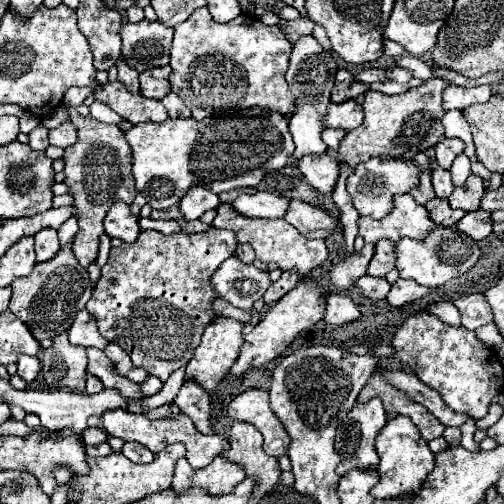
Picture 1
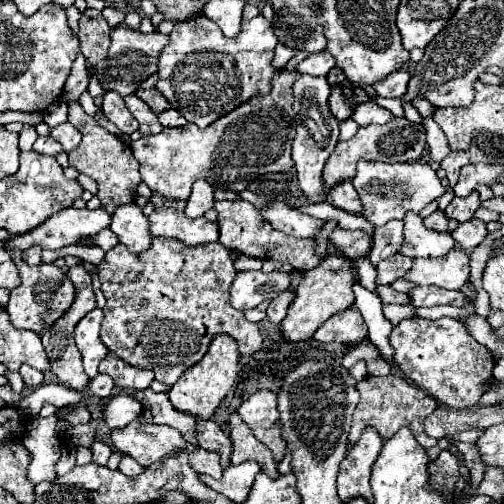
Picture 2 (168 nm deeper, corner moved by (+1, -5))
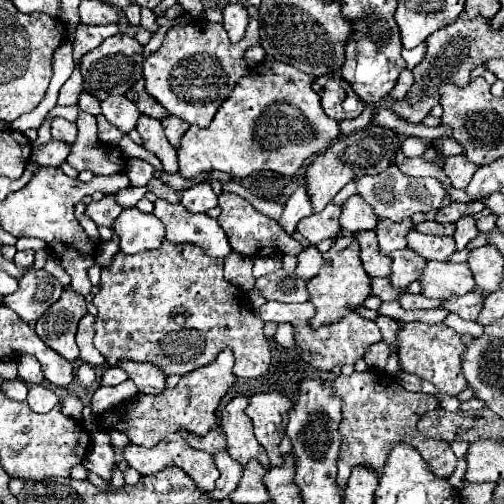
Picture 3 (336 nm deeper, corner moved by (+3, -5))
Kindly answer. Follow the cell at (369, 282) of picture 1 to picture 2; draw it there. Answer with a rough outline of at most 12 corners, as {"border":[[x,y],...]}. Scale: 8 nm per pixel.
{"border":[[377,285],[383,305],[407,305],[407,293],[397,293],[391,285]]}

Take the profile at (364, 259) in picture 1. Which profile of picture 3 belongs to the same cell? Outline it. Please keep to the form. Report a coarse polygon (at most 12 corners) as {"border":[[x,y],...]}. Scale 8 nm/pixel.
{"border":[[381,219],[375,233],[383,255],[407,247],[411,219]]}

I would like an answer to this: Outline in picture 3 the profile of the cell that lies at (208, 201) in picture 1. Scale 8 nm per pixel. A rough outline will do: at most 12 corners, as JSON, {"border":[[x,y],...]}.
{"border":[[207,181],[181,193],[191,213],[217,207],[217,195]]}

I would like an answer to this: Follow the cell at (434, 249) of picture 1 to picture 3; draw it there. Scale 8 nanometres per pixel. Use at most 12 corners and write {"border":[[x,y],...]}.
{"border":[[429,261],[423,295],[445,299],[473,291],[467,263]]}

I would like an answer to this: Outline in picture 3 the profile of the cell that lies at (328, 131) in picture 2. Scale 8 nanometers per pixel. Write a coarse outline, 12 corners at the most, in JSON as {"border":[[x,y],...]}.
{"border":[[305,185],[285,203],[279,225],[293,235],[297,223],[311,215]]}

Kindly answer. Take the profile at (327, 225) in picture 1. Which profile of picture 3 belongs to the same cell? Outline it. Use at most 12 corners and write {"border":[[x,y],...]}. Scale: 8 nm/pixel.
{"border":[[373,231],[355,233],[369,277],[389,277],[391,257],[381,255]]}

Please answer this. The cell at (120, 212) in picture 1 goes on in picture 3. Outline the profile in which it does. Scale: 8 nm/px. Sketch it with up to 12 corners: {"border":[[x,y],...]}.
{"border":[[125,207],[113,227],[125,255],[157,249],[165,227]]}

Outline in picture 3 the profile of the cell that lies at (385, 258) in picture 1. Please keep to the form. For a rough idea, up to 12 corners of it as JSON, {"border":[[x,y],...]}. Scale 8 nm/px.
{"border":[[411,249],[391,255],[391,283],[405,289],[419,281],[425,269],[421,259]]}

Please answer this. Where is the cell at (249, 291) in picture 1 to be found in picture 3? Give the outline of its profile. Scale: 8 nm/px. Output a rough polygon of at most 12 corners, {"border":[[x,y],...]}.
{"border":[[283,269],[255,287],[271,301],[305,303],[305,281]]}

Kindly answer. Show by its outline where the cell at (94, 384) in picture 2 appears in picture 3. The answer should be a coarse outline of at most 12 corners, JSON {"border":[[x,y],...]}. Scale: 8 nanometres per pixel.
{"border":[[121,367],[107,369],[101,385],[119,385],[127,379]]}

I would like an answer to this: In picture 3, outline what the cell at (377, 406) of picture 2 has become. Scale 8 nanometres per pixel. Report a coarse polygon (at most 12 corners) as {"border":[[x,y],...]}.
{"border":[[383,371],[339,375],[339,495],[353,465],[377,475],[397,441],[437,477],[457,457],[417,431],[439,403]]}

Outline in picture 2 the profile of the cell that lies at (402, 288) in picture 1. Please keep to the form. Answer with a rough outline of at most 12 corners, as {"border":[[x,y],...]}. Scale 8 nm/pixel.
{"border":[[415,287],[407,293],[415,307],[465,303],[461,291]]}

